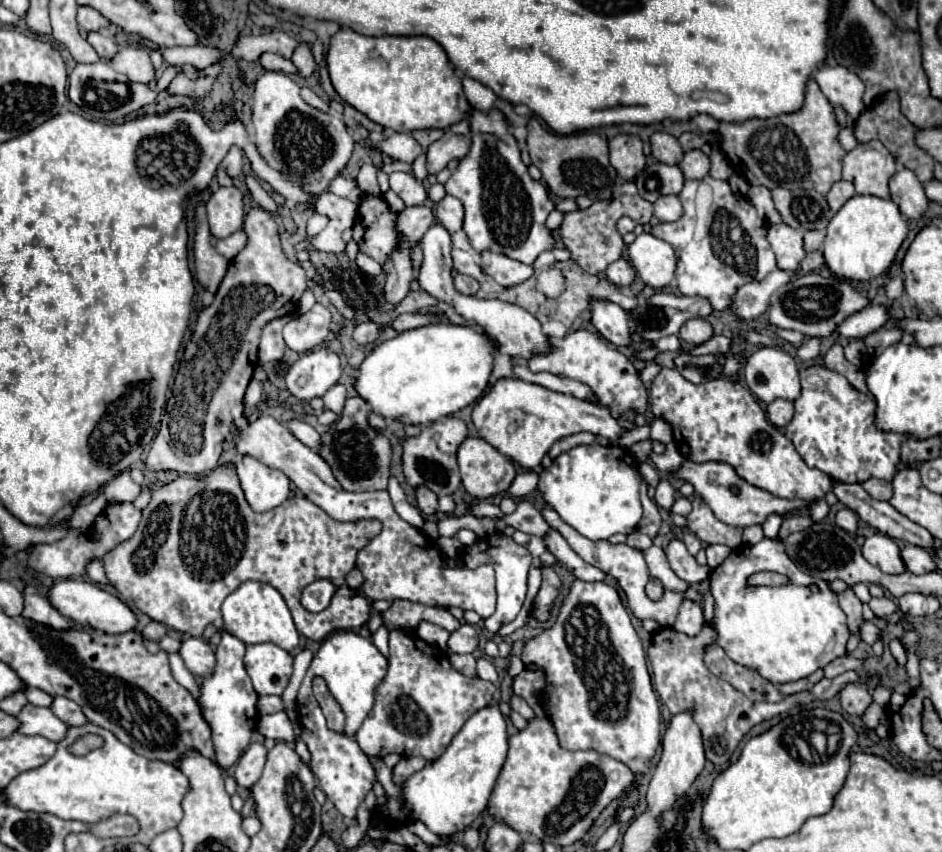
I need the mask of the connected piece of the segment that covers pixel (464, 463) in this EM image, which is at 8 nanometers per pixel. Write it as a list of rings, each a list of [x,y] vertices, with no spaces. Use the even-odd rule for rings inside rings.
[[[466,438],[462,442],[462,446],[458,448],[458,464],[460,464],[462,484],[474,500],[490,500],[498,494],[504,494],[516,476],[514,462],[502,456],[494,446],[490,446],[482,438]]]

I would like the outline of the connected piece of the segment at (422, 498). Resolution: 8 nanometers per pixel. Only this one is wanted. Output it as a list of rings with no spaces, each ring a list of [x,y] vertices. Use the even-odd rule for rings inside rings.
[[[422,488],[416,492],[416,500],[418,500],[418,508],[426,518],[432,518],[438,512],[438,498],[434,494],[430,494],[430,490]]]

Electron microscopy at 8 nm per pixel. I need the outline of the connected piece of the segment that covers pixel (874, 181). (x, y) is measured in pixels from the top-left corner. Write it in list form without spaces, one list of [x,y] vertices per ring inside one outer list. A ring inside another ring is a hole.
[[[880,142],[858,144],[842,160],[842,180],[852,182],[858,194],[890,198],[888,180],[894,172],[894,158]]]

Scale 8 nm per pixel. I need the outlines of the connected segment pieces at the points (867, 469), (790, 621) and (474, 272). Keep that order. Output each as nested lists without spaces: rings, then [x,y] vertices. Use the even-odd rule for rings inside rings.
[[[806,368],[806,370],[802,372],[802,394],[800,394],[798,400],[794,400],[794,408],[796,408],[796,412],[794,412],[792,422],[786,426],[786,436],[794,442],[798,454],[804,458],[804,462],[806,462],[808,466],[818,468],[818,470],[826,472],[828,476],[832,476],[832,478],[836,478],[836,480],[844,480],[844,482],[862,482],[862,480],[866,480],[866,478],[892,480],[892,476],[894,476],[894,472],[896,472],[896,466],[898,466],[898,462],[900,462],[900,444],[902,444],[902,440],[904,440],[906,436],[890,434],[890,432],[886,434],[886,432],[876,430],[876,426],[874,426],[874,400],[872,400],[870,396],[866,396],[866,394],[858,394],[856,390],[850,390],[850,386],[846,386],[846,378],[842,378],[840,374],[834,374],[834,372],[828,370],[828,374],[830,374],[830,376],[828,376],[828,378],[830,378],[830,388],[814,388],[812,384],[806,384],[806,372],[808,372],[808,370],[810,370],[810,368]]]
[[[764,538],[754,546],[738,546],[712,570],[710,590],[716,598],[716,612],[710,626],[716,632],[716,644],[738,664],[756,670],[772,684],[786,684],[808,678],[834,658],[846,656],[850,628],[846,614],[838,606],[836,594],[826,582],[818,582],[800,572],[782,550],[782,542]],[[756,572],[778,572],[788,578],[784,586],[746,586],[746,578]],[[816,584],[818,592],[810,586]]]
[[[452,248],[452,262],[454,262],[454,270],[456,270],[456,272],[474,276],[474,278],[478,278],[480,282],[486,280],[486,276],[482,274],[480,266],[474,262],[474,258],[472,258],[468,252],[462,252],[462,250]]]

